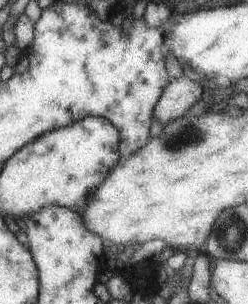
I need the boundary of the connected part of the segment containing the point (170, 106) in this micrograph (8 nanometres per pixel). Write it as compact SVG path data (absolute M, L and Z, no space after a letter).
M185 75L178 80L172 80L154 108L153 120L158 120L164 125L185 116L190 108L202 99L204 89Z

